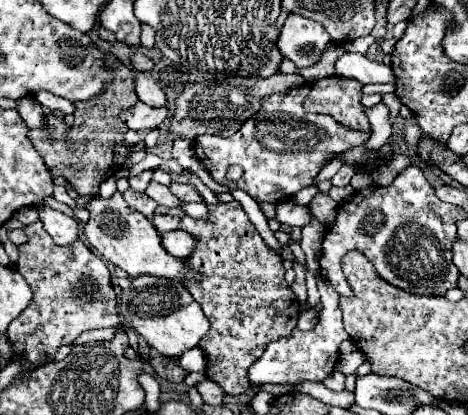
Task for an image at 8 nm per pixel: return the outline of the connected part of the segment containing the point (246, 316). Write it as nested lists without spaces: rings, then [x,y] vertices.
[[[238,201],[218,203],[208,205],[208,211],[208,221],[188,215],[152,215],[152,223],[160,231],[188,231],[200,241],[200,247],[186,261],[198,269],[198,273],[204,273],[204,281],[186,285],[186,289],[210,319],[210,331],[200,341],[200,349],[208,361],[206,377],[218,383],[228,395],[240,395],[250,387],[248,367],[262,357],[272,341],[288,337],[296,327],[300,303],[284,281],[282,257],[256,233],[242,205]]]

